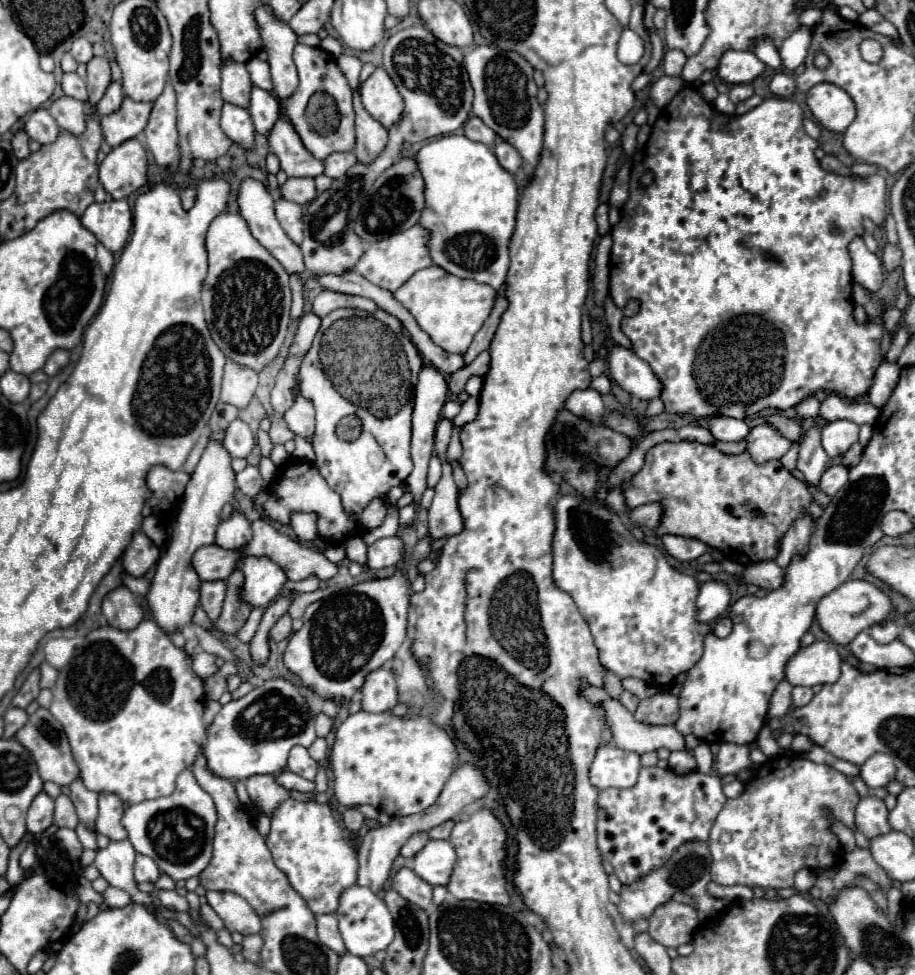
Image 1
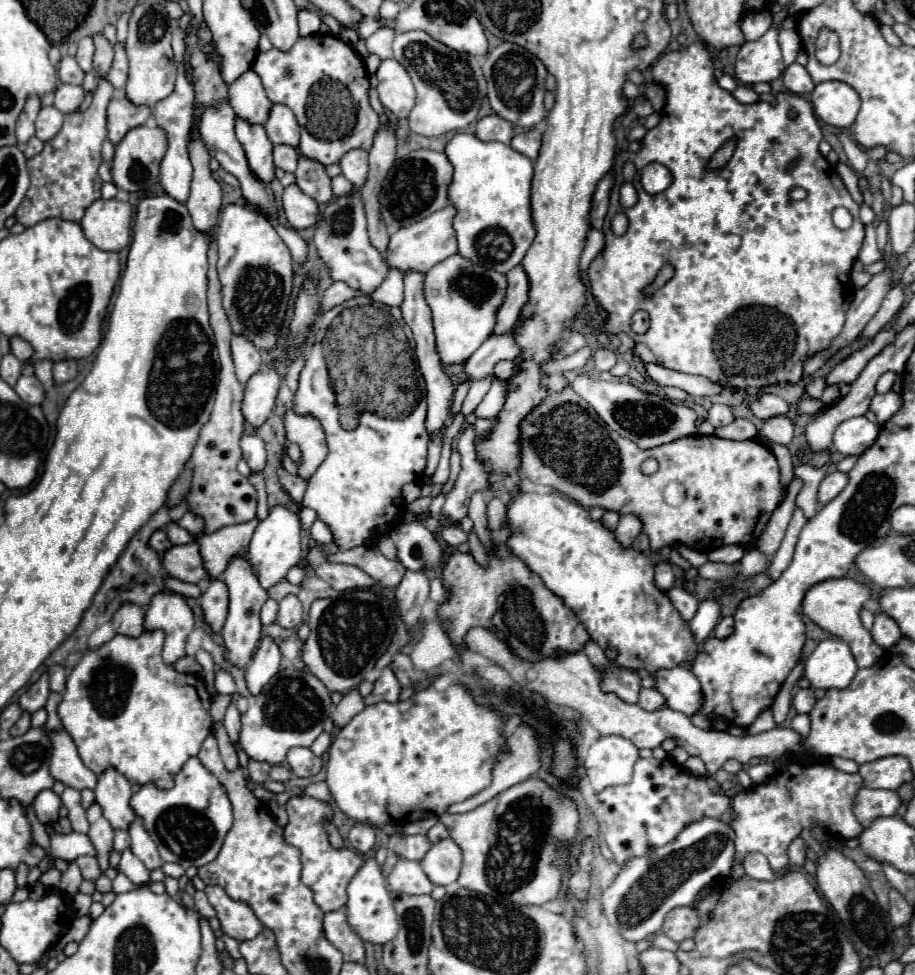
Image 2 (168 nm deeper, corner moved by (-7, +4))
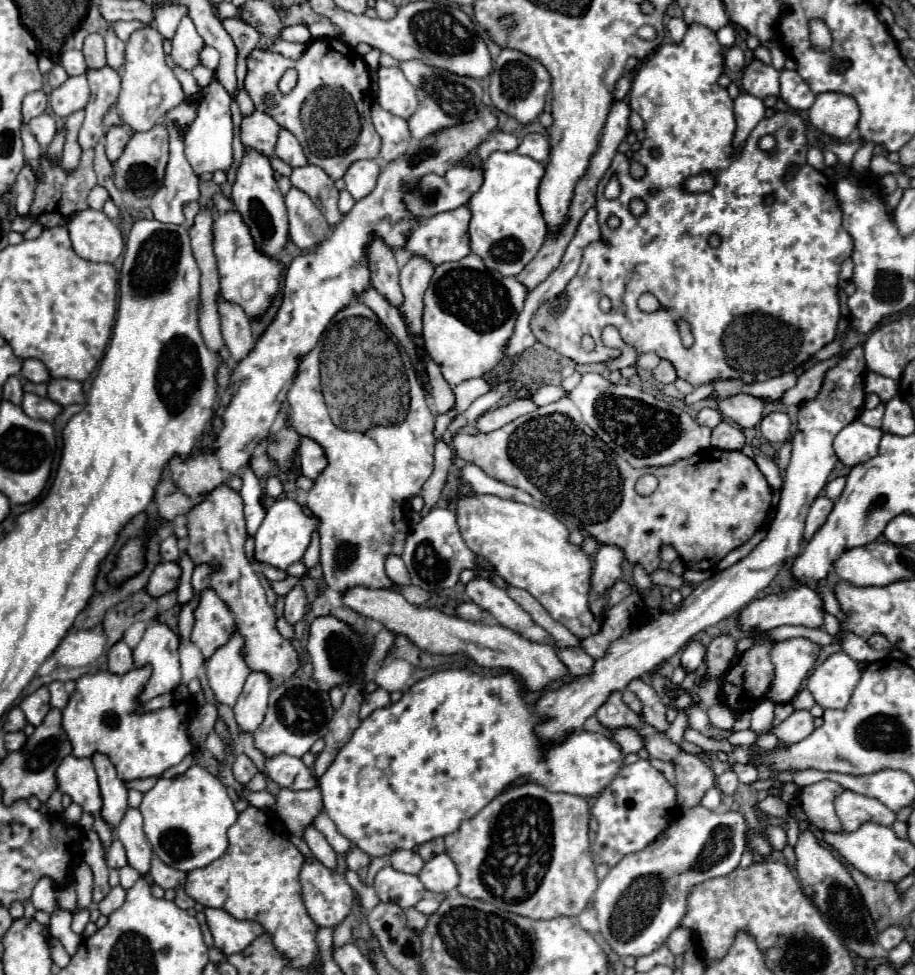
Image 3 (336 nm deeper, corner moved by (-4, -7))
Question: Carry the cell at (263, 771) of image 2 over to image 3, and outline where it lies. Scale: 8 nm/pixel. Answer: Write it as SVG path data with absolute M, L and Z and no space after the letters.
M238 754L234 764L232 764L232 772L234 772L234 776L236 776L236 780L240 784L248 784L258 774L258 768L256 768L256 764L248 756Z

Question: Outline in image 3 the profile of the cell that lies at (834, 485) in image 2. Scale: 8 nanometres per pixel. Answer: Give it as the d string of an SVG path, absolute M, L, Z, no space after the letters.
M818 496L814 502L812 502L812 506L810 506L810 510L808 510L808 518L806 518L806 530L804 530L804 540L808 542L812 536L814 536L814 532L824 524L824 520L826 520L826 516L830 514L830 510L832 510L832 506L834 506L834 500L830 500L828 496Z

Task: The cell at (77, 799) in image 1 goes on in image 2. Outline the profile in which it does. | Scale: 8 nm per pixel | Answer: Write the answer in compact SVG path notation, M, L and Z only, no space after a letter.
M93 803L89 809L87 809L87 819L89 819L89 841L93 843L95 847L95 857L99 861L99 867L101 871L107 871L109 869L109 853L113 851L113 827L111 823L103 817L103 811L99 809L97 803Z

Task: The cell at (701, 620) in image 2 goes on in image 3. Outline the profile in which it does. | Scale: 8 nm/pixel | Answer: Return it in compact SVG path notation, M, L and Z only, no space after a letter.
M692 640L684 646L682 650L682 666L688 670L688 672L694 672L702 660L704 660L704 654L706 654L706 648L702 646L700 640Z

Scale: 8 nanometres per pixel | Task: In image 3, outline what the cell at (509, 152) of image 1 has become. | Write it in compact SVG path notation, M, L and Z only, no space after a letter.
M528 134L518 150L518 154L524 154L524 156L530 156L532 160L536 162L548 162L548 154L550 154L550 144L548 144L548 138L542 136L542 134Z

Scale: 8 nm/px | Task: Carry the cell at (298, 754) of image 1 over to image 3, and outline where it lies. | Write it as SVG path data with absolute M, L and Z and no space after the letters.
M280 754L276 758L266 760L266 776L270 776L282 788L290 790L308 790L318 784L312 770L306 768L300 758L288 754Z

